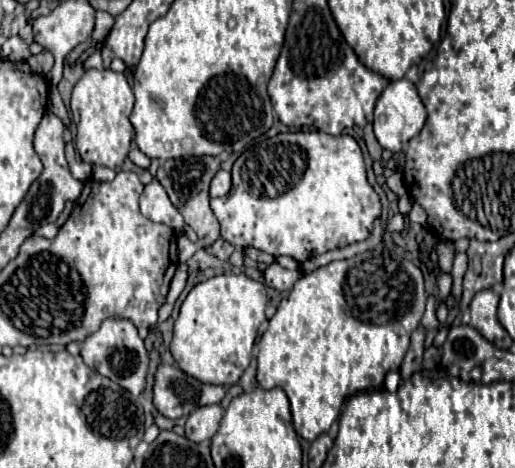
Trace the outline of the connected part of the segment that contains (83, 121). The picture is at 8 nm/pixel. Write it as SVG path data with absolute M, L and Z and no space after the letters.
M88 69L82 75L82 79L72 89L72 119L76 123L74 145L84 163L90 163L94 167L102 165L102 167L110 167L110 169L120 169L120 165L124 163L124 159L130 151L130 143L134 139L134 127L128 119L132 113L132 105L134 105L134 93L122 73L114 73L112 69Z

